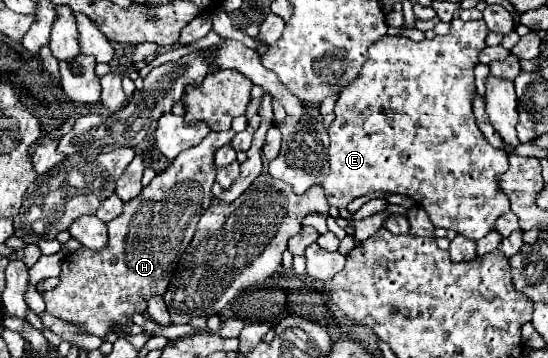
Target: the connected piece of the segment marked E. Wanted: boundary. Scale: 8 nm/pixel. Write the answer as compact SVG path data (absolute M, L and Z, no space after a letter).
M452 20L446 36L412 42L406 36L386 34L370 46L368 62L358 78L340 92L334 108L336 118L328 128L330 174L322 186L330 206L342 210L358 196L396 192L418 202L436 228L452 228L470 240L480 240L492 232L496 218L510 210L510 202L498 186L498 174L508 170L508 154L488 144L472 114L472 94L476 94L474 66L486 48L488 32L482 20Z

